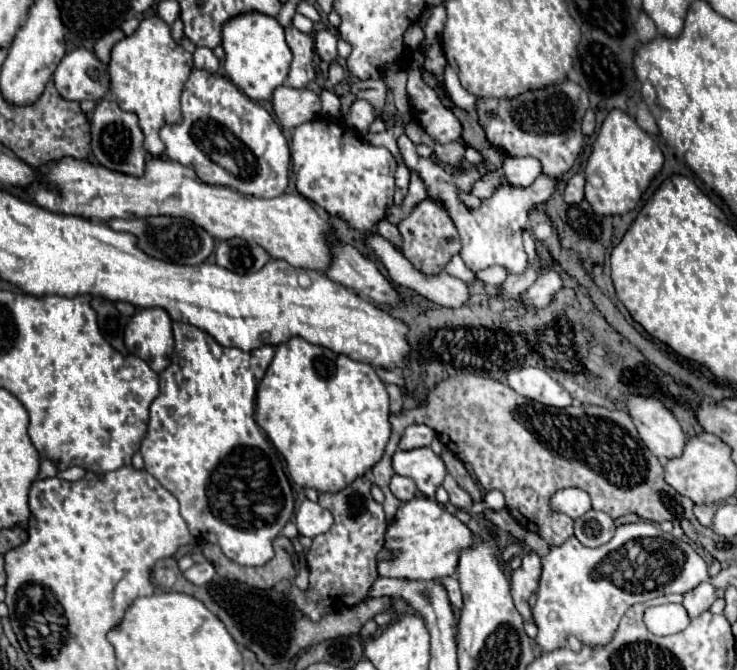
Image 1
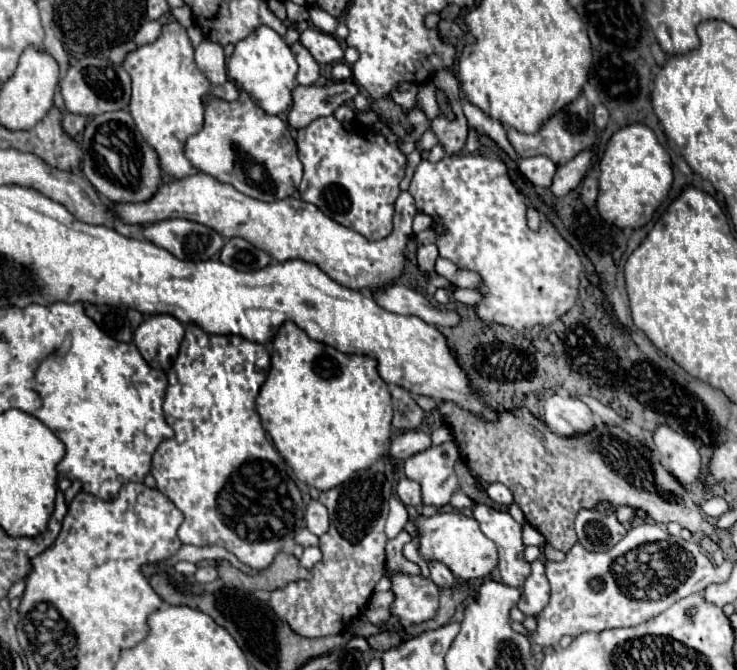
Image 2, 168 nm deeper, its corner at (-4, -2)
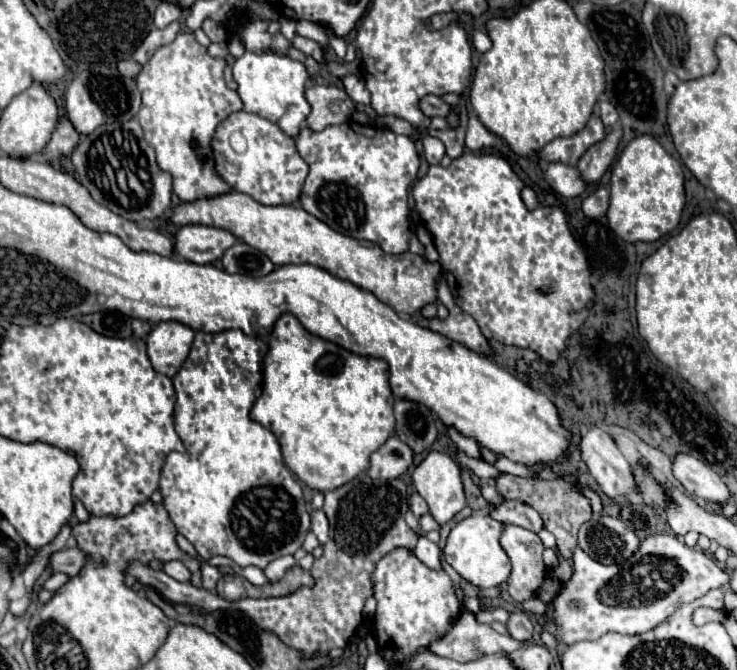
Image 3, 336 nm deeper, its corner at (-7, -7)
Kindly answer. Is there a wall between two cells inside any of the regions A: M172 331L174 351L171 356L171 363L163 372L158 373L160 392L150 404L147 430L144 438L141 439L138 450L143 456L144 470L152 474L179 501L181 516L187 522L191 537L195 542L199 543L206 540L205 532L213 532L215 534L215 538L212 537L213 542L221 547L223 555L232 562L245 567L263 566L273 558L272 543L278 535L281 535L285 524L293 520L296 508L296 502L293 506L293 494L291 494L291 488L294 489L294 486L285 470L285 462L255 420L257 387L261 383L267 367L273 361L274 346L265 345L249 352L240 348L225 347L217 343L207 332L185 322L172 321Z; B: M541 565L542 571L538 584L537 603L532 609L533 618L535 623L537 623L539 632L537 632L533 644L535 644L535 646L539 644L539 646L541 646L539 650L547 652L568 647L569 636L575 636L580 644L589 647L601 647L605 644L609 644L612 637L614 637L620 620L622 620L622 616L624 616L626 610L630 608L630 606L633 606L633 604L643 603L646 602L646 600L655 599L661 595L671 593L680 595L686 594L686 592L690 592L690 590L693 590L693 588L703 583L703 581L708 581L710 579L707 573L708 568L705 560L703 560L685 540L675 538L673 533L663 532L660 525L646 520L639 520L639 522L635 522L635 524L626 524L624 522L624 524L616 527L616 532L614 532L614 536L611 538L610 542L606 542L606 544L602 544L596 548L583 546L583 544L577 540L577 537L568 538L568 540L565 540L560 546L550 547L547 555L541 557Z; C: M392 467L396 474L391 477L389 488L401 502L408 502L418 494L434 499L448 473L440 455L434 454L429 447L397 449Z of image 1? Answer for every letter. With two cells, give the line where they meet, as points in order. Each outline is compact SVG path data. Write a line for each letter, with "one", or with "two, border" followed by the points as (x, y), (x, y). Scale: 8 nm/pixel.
A: one
B: one
C: two, border (396, 474), (408, 477), (414, 483), (419, 493)

